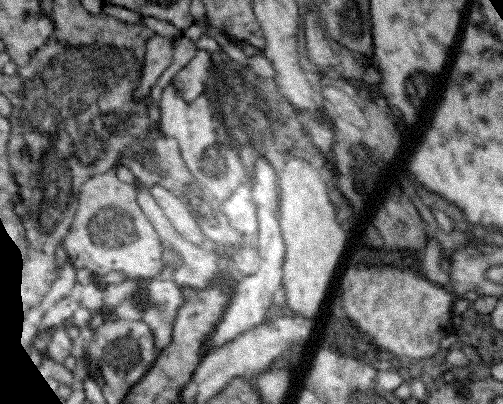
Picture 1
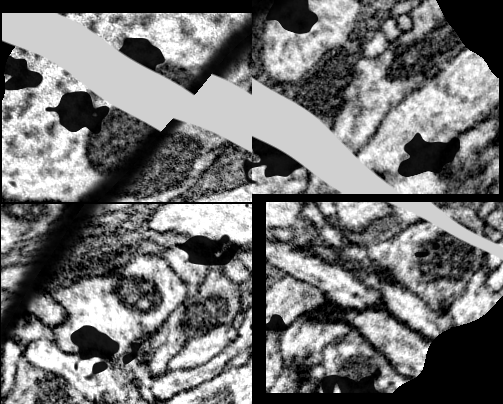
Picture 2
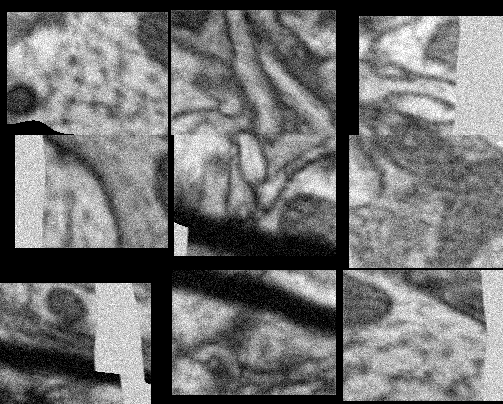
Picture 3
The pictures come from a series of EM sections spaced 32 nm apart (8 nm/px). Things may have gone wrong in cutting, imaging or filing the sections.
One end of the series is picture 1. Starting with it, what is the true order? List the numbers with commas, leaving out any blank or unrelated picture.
1, 3, 2

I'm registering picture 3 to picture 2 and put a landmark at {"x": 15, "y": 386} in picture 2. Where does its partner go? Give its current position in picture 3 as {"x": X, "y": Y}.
{"x": 288, "y": 156}

